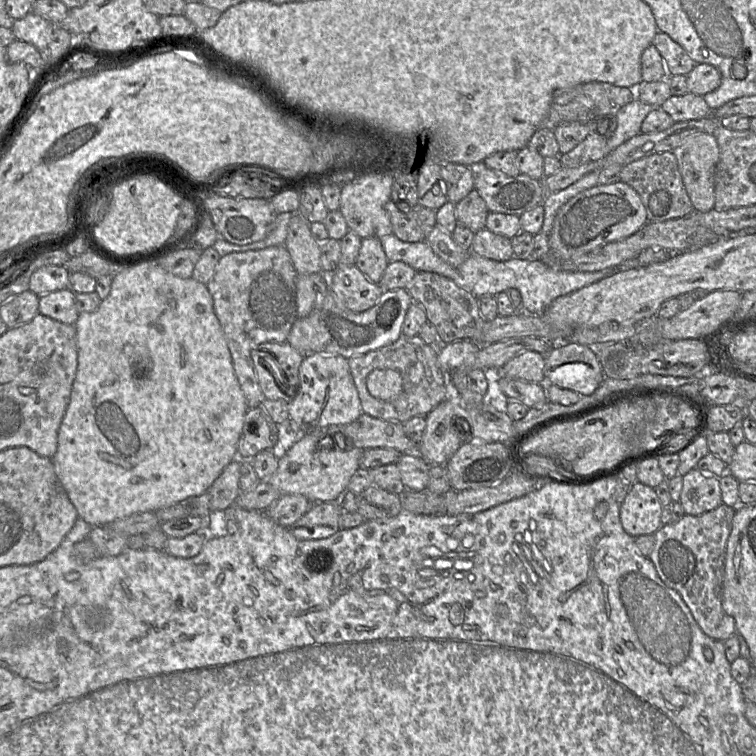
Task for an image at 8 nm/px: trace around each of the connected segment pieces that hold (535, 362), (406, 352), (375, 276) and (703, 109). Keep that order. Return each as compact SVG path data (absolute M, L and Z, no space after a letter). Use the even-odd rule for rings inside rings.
M526 351L513 357L498 370L502 376L545 384L544 366L544 355L536 351Z
M419 335L401 336L396 342L348 359L349 369L357 389L362 413L371 417L405 423L411 418L427 416L440 403L452 396L451 375L442 370L438 362L438 350L426 344ZM375 369L392 369L402 377L402 392L393 401L374 398L367 389L367 378Z
M369 237L362 239L355 266L371 282L380 285L388 263L388 259L379 238Z
M692 93L672 95L660 108L668 113L675 123L706 118L713 113L703 96Z

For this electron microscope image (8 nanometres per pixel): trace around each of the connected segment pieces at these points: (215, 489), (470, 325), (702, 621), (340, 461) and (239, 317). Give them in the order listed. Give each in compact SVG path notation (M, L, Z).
M240 458L233 460L207 490L211 512L224 512L235 503L240 494L240 466Z
M416 271L411 283L405 288L412 301L421 305L439 335L439 344L447 345L457 340L470 340L482 344L482 329L485 321L479 311L479 299L459 287L453 280L442 275Z
M722 503L701 515L685 514L677 523L662 525L654 533L655 545L649 556L661 580L681 595L702 631L720 641L736 634L734 618L722 607L726 544L735 511Z
M331 425L318 431L307 432L278 460L276 472L263 481L271 483L281 495L303 495L313 503L337 502L347 490L352 475L360 467L364 450L352 448L352 440L341 432L332 433L331 428L335 427L336 425Z
M278 245L221 257L212 279L206 284L231 353L235 374L250 409L260 406L264 399L251 353L263 343L287 341L298 318L297 277L289 252L284 245Z

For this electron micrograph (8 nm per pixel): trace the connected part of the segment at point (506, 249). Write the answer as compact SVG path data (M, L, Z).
M483 228L474 234L470 253L495 261L507 261L514 257L511 239Z

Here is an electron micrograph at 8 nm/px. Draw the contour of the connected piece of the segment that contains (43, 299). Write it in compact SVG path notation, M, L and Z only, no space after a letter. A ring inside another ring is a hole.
M67 288L39 296L39 313L64 324L75 325L79 317L75 294Z

